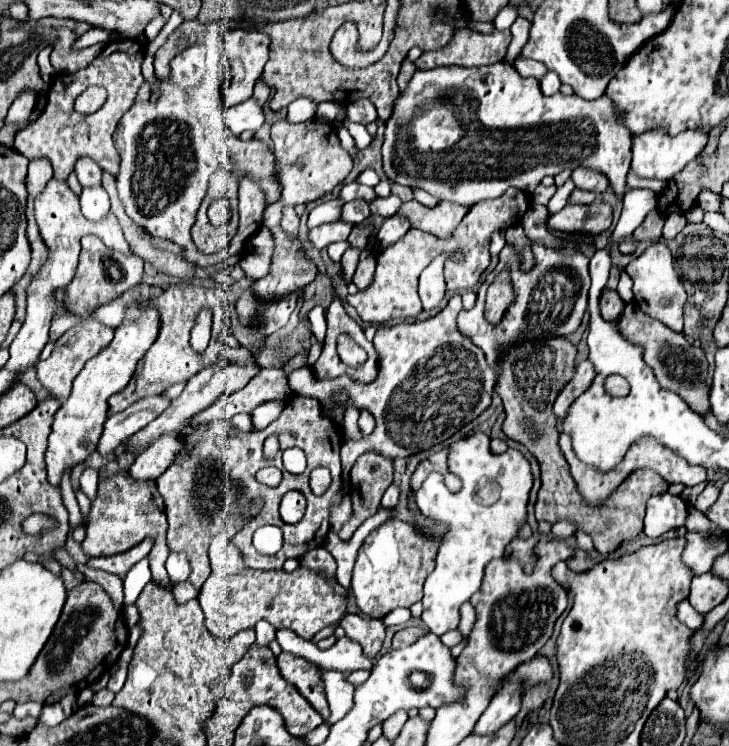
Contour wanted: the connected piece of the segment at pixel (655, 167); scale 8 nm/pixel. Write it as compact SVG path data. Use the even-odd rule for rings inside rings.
M648 131L632 139L632 173L640 179L672 179L680 173L708 143L708 131L684 131L670 137L664 131Z

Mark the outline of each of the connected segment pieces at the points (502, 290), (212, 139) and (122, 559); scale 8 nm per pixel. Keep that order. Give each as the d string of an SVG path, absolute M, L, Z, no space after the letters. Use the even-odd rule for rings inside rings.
M502 271L494 283L488 287L488 295L486 295L486 319L490 321L500 321L504 315L504 311L508 309L508 305L512 303L512 287L510 287L510 275L506 271Z
M194 45L194 47L184 49L172 61L174 83L162 81L160 99L156 103L152 103L152 101L134 103L134 107L130 107L128 113L120 119L118 129L114 131L114 145L116 145L116 151L120 155L120 173L116 179L116 187L118 187L120 201L126 209L126 215L136 225L140 225L148 233L152 233L154 237L164 237L164 239L170 239L170 241L182 245L186 249L184 257L190 263L200 265L200 267L226 263L232 267L244 257L246 241L250 235L254 235L254 231L238 231L226 249L222 249L220 253L212 253L212 255L204 255L202 251L198 251L198 247L192 243L192 235L190 235L190 229L196 223L196 211L198 211L198 207L206 195L206 189L208 189L208 179L216 171L216 165L220 163L216 159L216 135L208 133L200 121L190 121L188 113L186 113L186 91L202 79L204 71L206 71L204 47Z
M144 539L140 545L132 547L126 553L120 555L112 555L112 557L90 557L88 559L88 567L92 569L102 569L108 573L114 573L118 577L126 577L126 573L130 571L132 565L136 565L140 559L144 559L152 549L152 539Z

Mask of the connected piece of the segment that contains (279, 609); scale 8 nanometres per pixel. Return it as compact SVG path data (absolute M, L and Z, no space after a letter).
M216 535L210 543L210 563L212 573L202 585L200 603L206 613L208 629L222 639L230 639L236 633L254 627L260 619L266 619L276 629L286 627L302 639L312 639L320 629L332 627L346 613L346 597L336 595L318 573L306 567L298 567L292 573L286 573L284 569L252 569L244 563L240 549L226 543L224 535Z

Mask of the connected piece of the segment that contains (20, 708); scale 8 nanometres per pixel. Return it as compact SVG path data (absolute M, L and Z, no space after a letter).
M20 703L20 705L16 705L14 707L14 717L16 719L26 719L26 717L38 717L40 715L40 709L42 709L42 705L40 703Z

